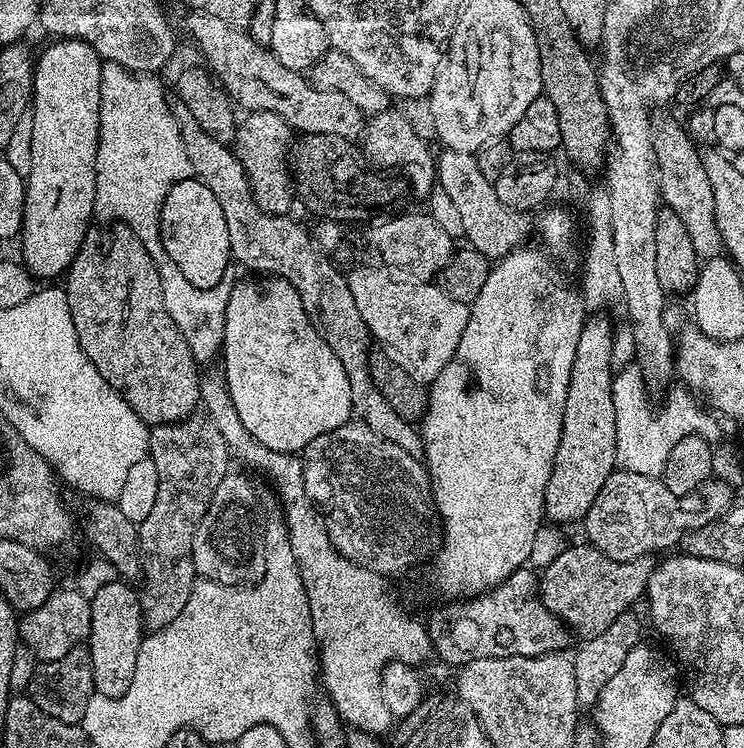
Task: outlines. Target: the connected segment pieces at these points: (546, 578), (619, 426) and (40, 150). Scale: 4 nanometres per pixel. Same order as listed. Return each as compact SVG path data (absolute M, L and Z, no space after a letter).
M581 542L576 546L566 546L560 552L554 562L547 565L541 571L538 578L540 600L557 617L564 621L573 631L578 631L581 637L597 636L622 613L629 611L639 599L647 593L649 578L655 568L656 560L653 555L643 555L642 558L631 559L630 562L622 562L607 558L600 550L587 542Z
M639 367L624 368L621 372L619 369L613 375L616 462L623 471L660 478L664 475L666 458L670 458L670 450L674 450L674 446L678 446L678 442L682 442L682 438L698 435L703 436L709 442L715 441L715 436L720 432L719 422L721 423L721 421L711 411L701 407L697 397L687 388L683 386L674 388L667 393L669 396L664 408L655 412L651 402L648 401L650 396L646 391L644 375L640 372Z
M63 38L57 39L55 42L52 42L52 45L49 46L48 49L45 50L44 53L39 53L38 59L34 64L34 71L32 73L32 102L30 105L30 115L32 121L34 122L34 138L30 142L30 150L32 150L32 155L34 157L34 162L30 166L30 174L26 178L26 187L24 189L25 200L24 200L24 221L19 230L18 242L20 242L20 252L24 257L22 257L22 263L25 268L28 269L29 272L32 273L33 277L39 278L40 276L44 279L44 282L48 282L51 276L60 276L63 277L65 273L67 273L68 267L72 265L74 262L74 258L78 254L78 250L82 246L82 242L84 241L85 234L88 233L88 229L94 220L94 213L96 211L96 155L98 154L98 146L100 145L100 95L102 94L102 61L97 54L86 42L82 42L81 40L66 40Z

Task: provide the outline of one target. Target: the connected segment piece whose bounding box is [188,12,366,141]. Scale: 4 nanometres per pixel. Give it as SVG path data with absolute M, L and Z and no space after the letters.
M192 12L189 17L188 32L196 39L204 55L203 63L239 107L241 104L248 112L278 114L289 128L300 134L338 134L355 141L363 133L365 113L361 112L357 104L350 102L350 98L337 92L318 90L307 75L282 66L272 51L261 41L260 45L254 37L247 36L249 33L245 29L236 28L233 24L222 22L222 18L214 18L205 12Z

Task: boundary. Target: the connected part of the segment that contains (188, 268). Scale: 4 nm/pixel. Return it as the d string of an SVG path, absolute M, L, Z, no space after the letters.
M183 180L172 187L170 194L166 194L160 211L160 241L166 254L170 254L170 262L182 270L190 286L213 288L222 282L224 276L229 275L228 264L232 260L232 251L230 234L226 231L226 217L210 186L201 180Z

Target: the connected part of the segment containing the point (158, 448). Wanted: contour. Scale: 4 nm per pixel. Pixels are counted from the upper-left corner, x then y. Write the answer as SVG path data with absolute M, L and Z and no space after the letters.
M193 414L173 424L158 424L147 433L148 456L158 466L158 499L150 509L150 515L140 525L140 558L142 561L142 585L144 592L140 596L140 608L144 612L144 627L148 630L159 630L170 626L178 614L182 614L186 601L190 599L190 590L198 579L192 547L194 534L210 506L210 498L214 498L214 490L218 490L218 482L230 471L230 453L226 446L226 438L218 434L218 426L207 414Z

